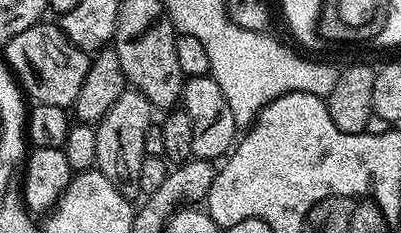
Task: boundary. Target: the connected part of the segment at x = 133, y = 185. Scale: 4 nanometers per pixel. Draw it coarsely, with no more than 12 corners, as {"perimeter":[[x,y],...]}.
{"perimeter":[[128,87],[99,121],[95,166],[139,196],[152,107]]}

